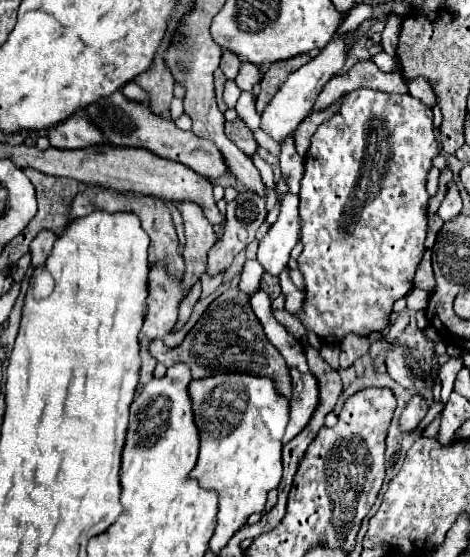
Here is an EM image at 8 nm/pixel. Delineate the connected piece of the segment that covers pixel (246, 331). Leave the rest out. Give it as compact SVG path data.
M229 288L219 298L215 298L179 346L167 348L163 340L155 340L151 342L149 350L165 366L173 366L173 362L189 364L193 378L207 378L227 372L269 376L275 378L279 390L287 398L291 396L291 376L287 364L279 354L279 350L267 340L259 320L255 318L249 306L249 296L239 292L237 288Z

